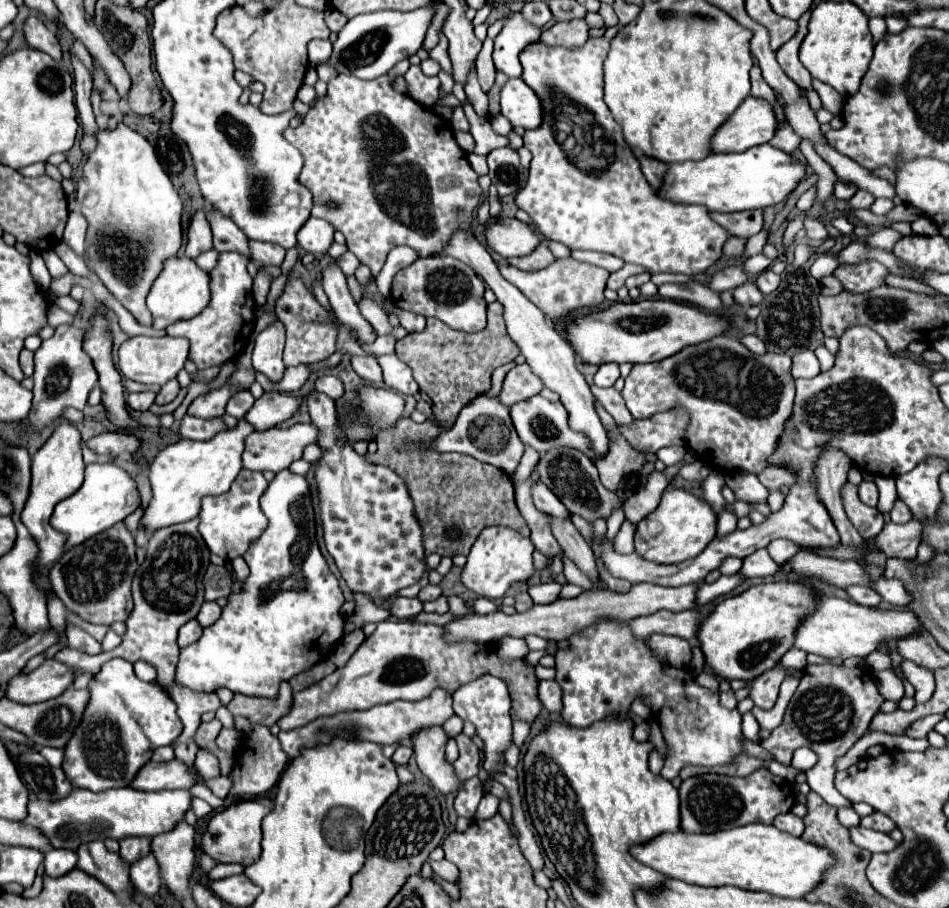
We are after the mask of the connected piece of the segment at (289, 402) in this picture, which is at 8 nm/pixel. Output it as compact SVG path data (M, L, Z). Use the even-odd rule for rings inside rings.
M264 392L262 398L254 402L254 406L246 412L244 420L250 422L258 432L276 426L282 420L288 420L298 410L300 398L292 398L280 392Z

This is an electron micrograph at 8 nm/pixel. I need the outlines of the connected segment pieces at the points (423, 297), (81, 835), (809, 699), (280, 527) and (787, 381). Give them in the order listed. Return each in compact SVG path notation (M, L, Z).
M450 256L420 258L402 268L392 282L392 302L402 310L410 310L426 318L438 318L454 330L480 332L486 328L484 282L468 264Z
M72 788L72 792L56 802L46 800L34 800L28 802L28 816L22 820L22 824L30 824L38 828L48 840L52 848L70 848L78 850L80 844L92 842L92 840L106 840L106 838L126 838L126 836L158 836L162 832L168 832L176 826L178 820L184 818L184 812L190 808L190 792L188 790L160 790L160 792L140 792L134 788L114 788L104 792L92 792L86 788Z
M832 662L808 664L800 686L790 700L790 706L786 708L782 724L774 728L766 740L762 740L762 746L774 756L774 760L782 764L790 764L796 748L812 748L818 754L818 762L806 772L808 786L834 808L852 806L852 802L838 794L838 790L834 788L834 762L838 756L844 756L860 736L864 736L870 720L880 710L882 702L884 698L878 692L870 668L846 668Z
M288 468L278 472L262 494L260 506L268 518L268 526L244 554L244 560L250 566L250 576L244 582L244 590L228 596L228 606L222 610L220 620L204 628L200 640L192 642L180 652L180 662L176 668L176 682L180 686L198 692L214 692L214 688L226 686L232 692L274 698L282 680L290 680L298 672L310 668L310 664L316 664L320 658L324 658L332 644L342 638L344 618L338 616L338 610L344 596L316 542L316 522L308 480L290 472Z
M718 334L694 346L682 348L678 354L662 362L636 364L626 376L622 398L634 418L650 418L658 412L684 408L690 424L686 428L688 448L704 464L716 470L744 470L760 474L768 466L768 458L776 452L784 422L792 416L794 378L790 374L790 356L766 352L764 356L752 354L730 334Z

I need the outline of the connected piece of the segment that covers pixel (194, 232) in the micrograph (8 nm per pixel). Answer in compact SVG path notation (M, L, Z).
M200 210L190 224L188 230L188 244L186 244L186 256L190 260L198 258L202 252L212 250L212 228L210 222L206 220L206 214Z

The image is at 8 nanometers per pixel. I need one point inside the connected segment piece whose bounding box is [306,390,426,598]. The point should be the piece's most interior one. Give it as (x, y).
(369, 528)

